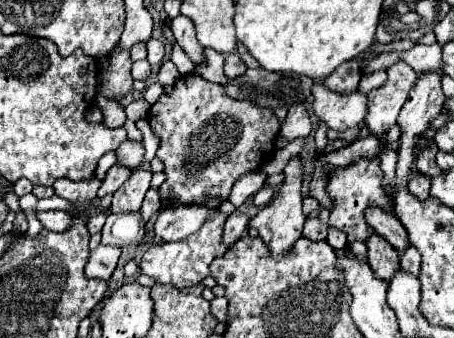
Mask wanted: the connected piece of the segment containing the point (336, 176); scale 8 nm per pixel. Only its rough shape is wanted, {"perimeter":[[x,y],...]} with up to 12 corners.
{"perimeter":[[378,157],[330,167],[330,227],[348,243],[376,231],[370,205],[394,213]]}

